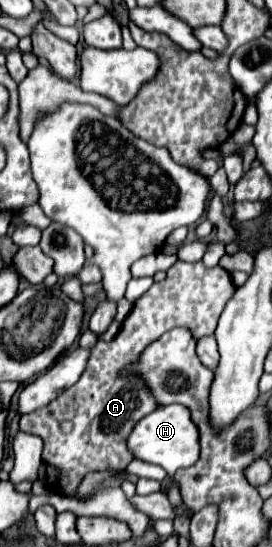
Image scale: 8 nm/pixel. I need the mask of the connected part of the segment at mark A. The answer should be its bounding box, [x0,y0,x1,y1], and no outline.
[20,261,234,493]

